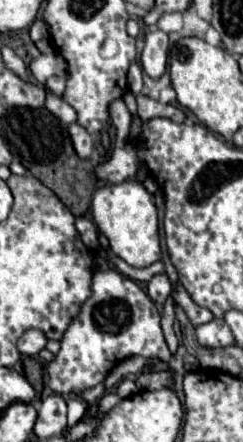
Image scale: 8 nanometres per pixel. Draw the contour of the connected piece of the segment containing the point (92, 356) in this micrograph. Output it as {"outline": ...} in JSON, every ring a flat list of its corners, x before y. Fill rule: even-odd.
{"outline":[[115,268,95,272,93,296,67,328,59,354,47,364,49,388,55,394,81,396,81,392,103,382,111,368,129,356,159,356,163,362,169,362,171,352,161,332,159,310,135,280,119,274]]}

